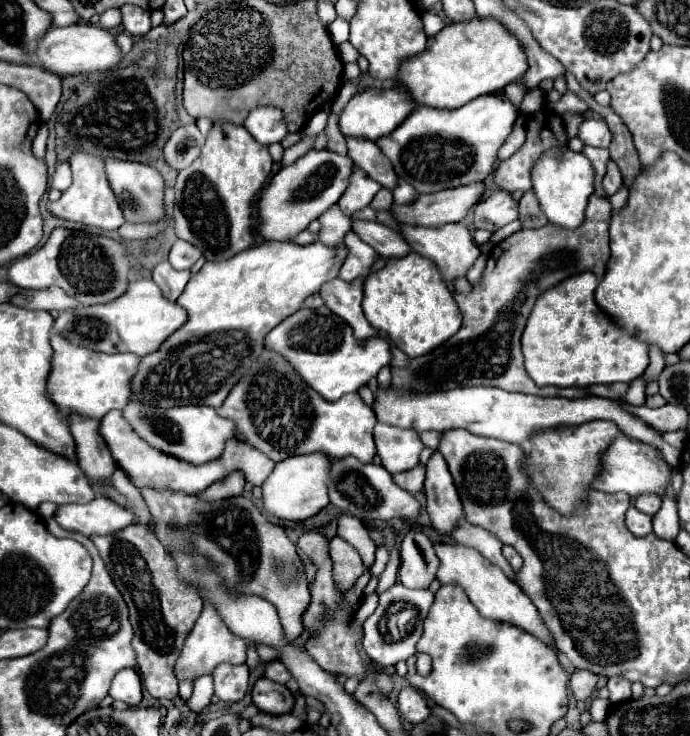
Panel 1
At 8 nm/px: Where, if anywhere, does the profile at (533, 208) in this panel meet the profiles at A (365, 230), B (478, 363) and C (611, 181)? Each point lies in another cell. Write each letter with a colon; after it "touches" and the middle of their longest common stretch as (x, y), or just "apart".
A: apart
B: touches (535, 227)
C: apart

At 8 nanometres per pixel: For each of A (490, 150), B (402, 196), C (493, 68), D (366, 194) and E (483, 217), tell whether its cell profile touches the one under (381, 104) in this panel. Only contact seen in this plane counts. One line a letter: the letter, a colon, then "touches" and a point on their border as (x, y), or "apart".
A: touches (397, 126)
B: apart
C: touches (407, 94)
D: apart
E: apart

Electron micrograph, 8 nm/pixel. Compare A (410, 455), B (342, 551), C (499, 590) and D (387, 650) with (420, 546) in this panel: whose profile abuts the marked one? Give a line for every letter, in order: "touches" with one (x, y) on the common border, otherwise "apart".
A: apart
B: apart
C: touches (438, 560)
D: touches (410, 587)

